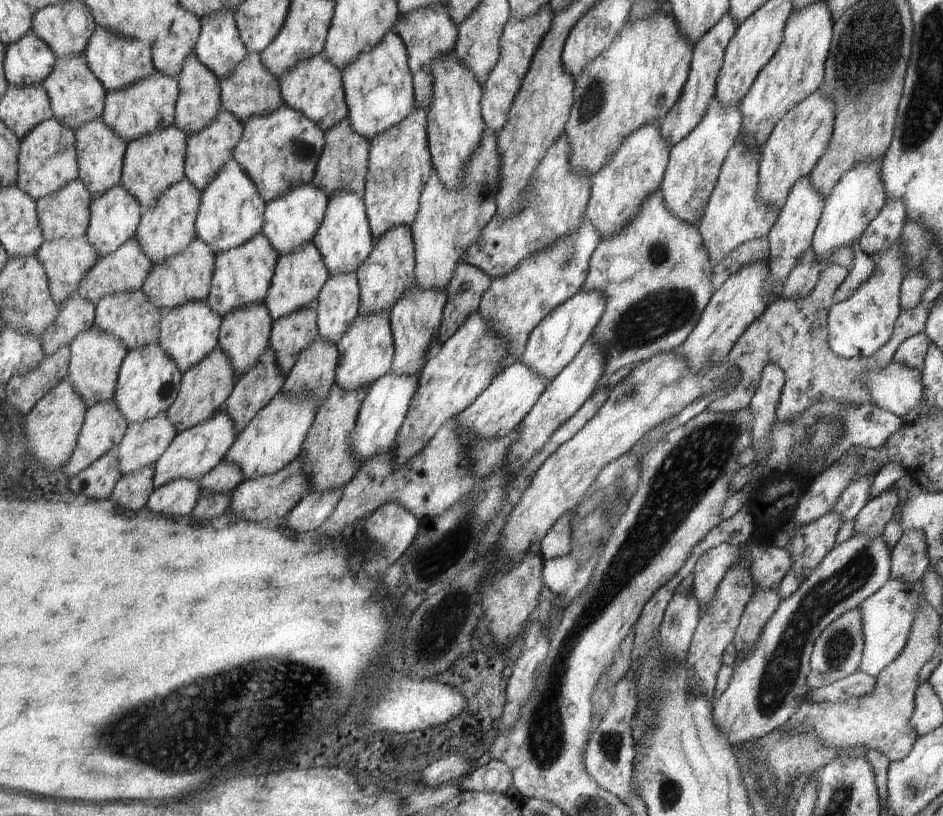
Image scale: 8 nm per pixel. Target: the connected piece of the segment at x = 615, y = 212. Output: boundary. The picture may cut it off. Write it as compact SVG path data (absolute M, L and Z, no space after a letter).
M651 122L631 134L615 152L615 158L611 158L611 162L592 178L594 185L586 213L595 223L602 240L615 238L615 234L626 229L631 218L639 214L643 202L660 189L670 164L670 151L669 142L663 138L662 122Z

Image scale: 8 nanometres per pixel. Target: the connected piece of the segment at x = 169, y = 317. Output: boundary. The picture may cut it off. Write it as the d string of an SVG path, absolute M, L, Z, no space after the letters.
M187 302L179 308L162 310L161 328L159 342L162 343L163 350L175 359L175 364L185 374L187 370L203 362L220 346L222 318L209 306L208 302Z

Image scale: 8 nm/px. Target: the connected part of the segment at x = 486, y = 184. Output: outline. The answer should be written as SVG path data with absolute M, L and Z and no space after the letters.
M486 128L483 132L482 144L475 150L475 154L471 157L471 162L467 162L466 173L463 174L463 180L459 184L459 188L449 190L434 172L434 176L427 183L426 189L423 191L422 200L420 201L420 209L417 220L412 226L412 233L415 241L415 278L416 283L421 284L423 288L439 288L445 290L455 276L459 263L466 256L467 250L474 245L482 236L482 232L490 225L490 222L498 214L498 202L495 202L497 194L499 194L499 182L502 181L501 170L502 158L499 154L499 137L498 133L493 132L491 128Z

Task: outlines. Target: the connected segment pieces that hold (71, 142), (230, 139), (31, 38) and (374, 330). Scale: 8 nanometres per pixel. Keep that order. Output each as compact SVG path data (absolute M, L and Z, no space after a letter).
M59 118L42 122L20 142L18 185L36 201L47 198L49 194L57 194L67 184L80 178L75 131Z
M221 109L219 118L215 118L215 122L211 126L207 126L207 130L189 135L186 152L186 177L199 187L199 192L205 192L207 186L211 186L211 182L215 182L215 178L219 178L219 172L234 157L234 152L238 148L239 142L242 141L244 132L244 124L241 120L235 114Z
M35 31L6 46L4 70L8 86L39 86L51 76L57 58Z
M385 310L379 314L359 313L355 318L347 334L336 344L339 349L339 366L336 383L347 392L365 390L375 386L375 382L381 382L390 373L393 366L395 347L394 334L391 332L390 316L392 312Z

